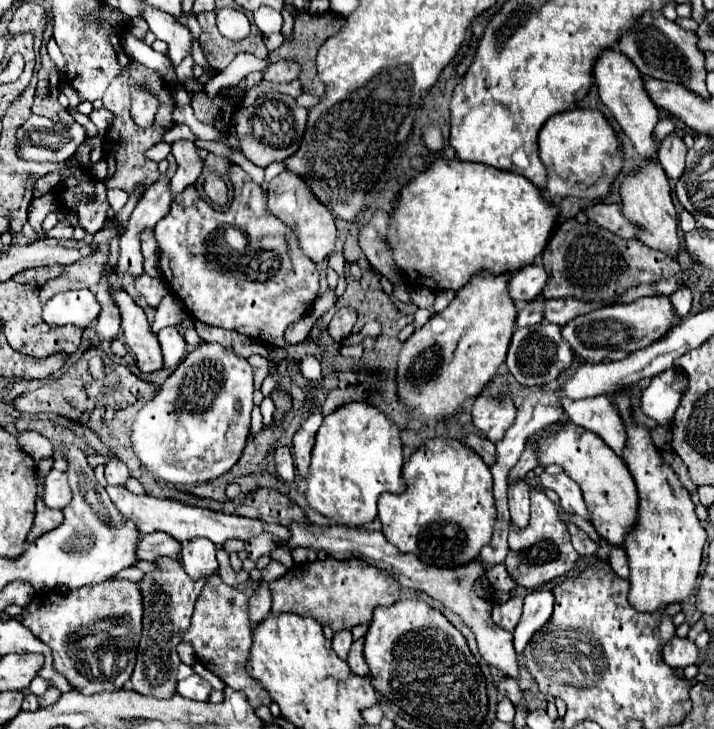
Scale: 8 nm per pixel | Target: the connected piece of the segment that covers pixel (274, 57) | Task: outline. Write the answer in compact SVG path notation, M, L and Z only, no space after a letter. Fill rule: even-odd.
M300 12L296 16L296 22L294 22L294 32L290 38L284 38L284 44L276 50L272 50L268 54L268 60L270 62L278 62L278 58L292 58L292 60L300 60L302 64L302 72L300 72L300 82L302 82L302 88L304 92L310 92L314 96L322 96L324 88L322 88L322 82L318 80L316 76L316 52L318 48L322 46L322 42L326 38L330 38L334 32L338 32L342 26L344 26L344 16L336 16L332 12L326 12L326 14L316 14L316 16L310 16L308 12Z

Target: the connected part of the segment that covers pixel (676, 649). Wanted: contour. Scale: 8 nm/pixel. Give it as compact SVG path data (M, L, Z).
M674 636L662 650L662 658L670 668L686 668L698 662L698 648L690 638Z

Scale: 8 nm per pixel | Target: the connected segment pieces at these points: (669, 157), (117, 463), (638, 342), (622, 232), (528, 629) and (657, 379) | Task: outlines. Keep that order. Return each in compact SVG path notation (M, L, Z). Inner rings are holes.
M674 134L666 136L658 148L658 162L662 164L668 178L678 180L684 174L684 158L686 158L686 144Z
M108 456L106 458L106 464L104 464L104 472L106 472L106 480L110 484L124 484L128 478L130 478L130 472L126 468L126 464L114 456Z
M646 296L630 304L612 304L600 310L592 310L584 316L578 316L562 326L562 338L568 342L570 350L582 360L602 362L610 350L636 352L638 348L646 348L646 344L658 340L662 332L668 332L672 322L674 310L670 308L668 296Z
M596 204L596 206L586 208L586 214L588 214L588 218L596 220L598 224L608 228L610 232L616 232L622 238L638 238L640 236L638 226L622 214L618 204Z
M536 590L524 598L524 612L520 624L514 630L516 654L522 656L532 636L550 620L552 606L554 606L554 596L550 590Z
M670 368L662 372L662 376L654 376L650 386L642 392L640 410L658 424L668 426L674 418L682 392L686 392L686 374L678 368Z

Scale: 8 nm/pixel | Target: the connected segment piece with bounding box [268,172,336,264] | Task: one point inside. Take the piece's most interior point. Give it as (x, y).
(289, 200)

